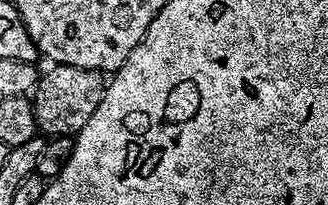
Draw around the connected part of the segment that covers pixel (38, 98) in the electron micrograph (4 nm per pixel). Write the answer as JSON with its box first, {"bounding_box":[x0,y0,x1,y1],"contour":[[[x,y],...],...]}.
{"bounding_box":[32,64,107,136],"contour":[[[57,64],[49,68],[51,70],[39,77],[38,85],[32,91],[38,129],[46,136],[77,136],[80,128],[88,124],[92,112],[96,112],[102,103],[102,93],[107,88],[103,71]]]}

